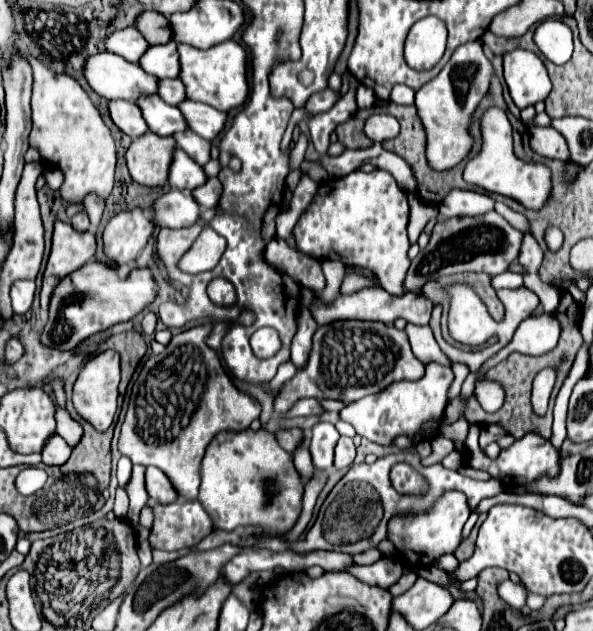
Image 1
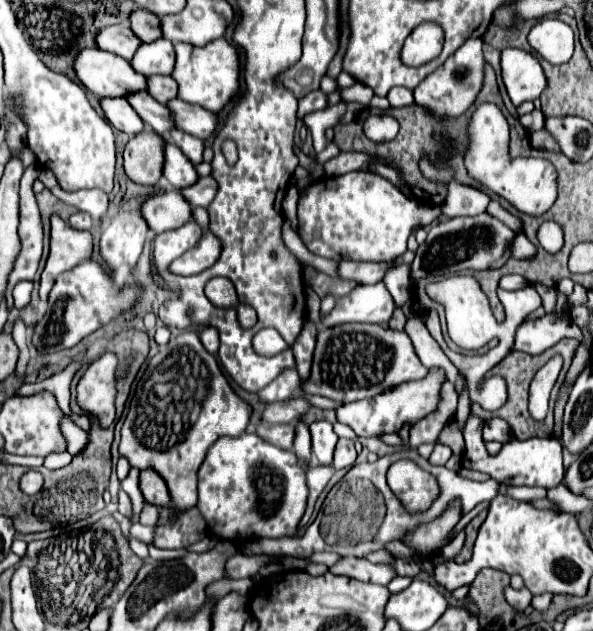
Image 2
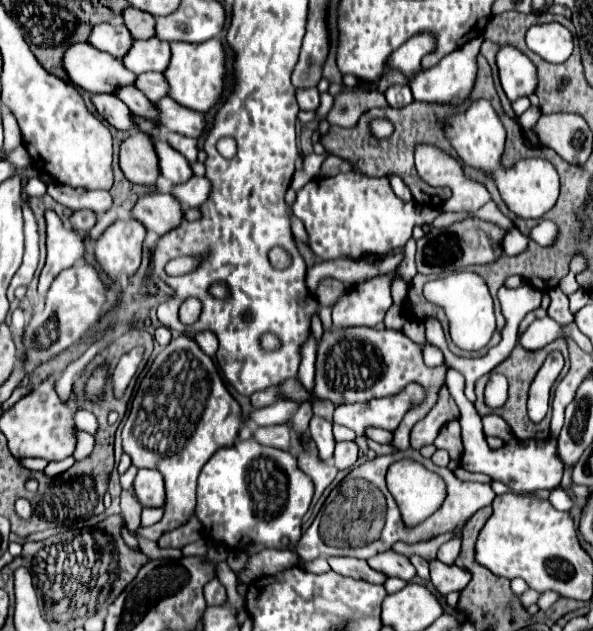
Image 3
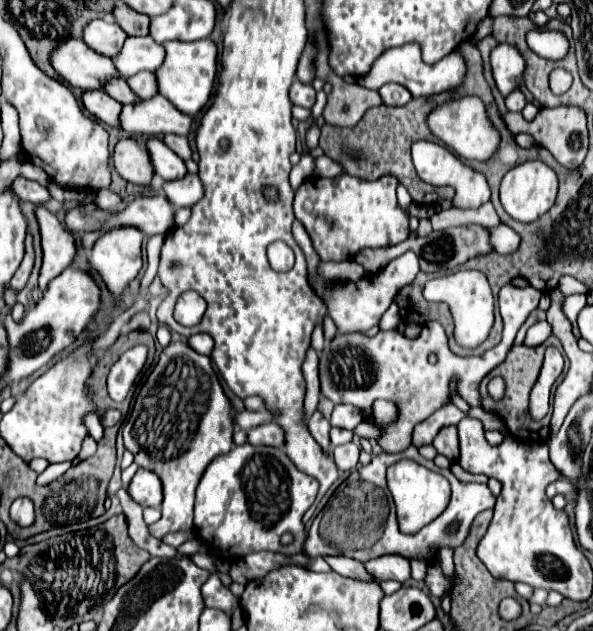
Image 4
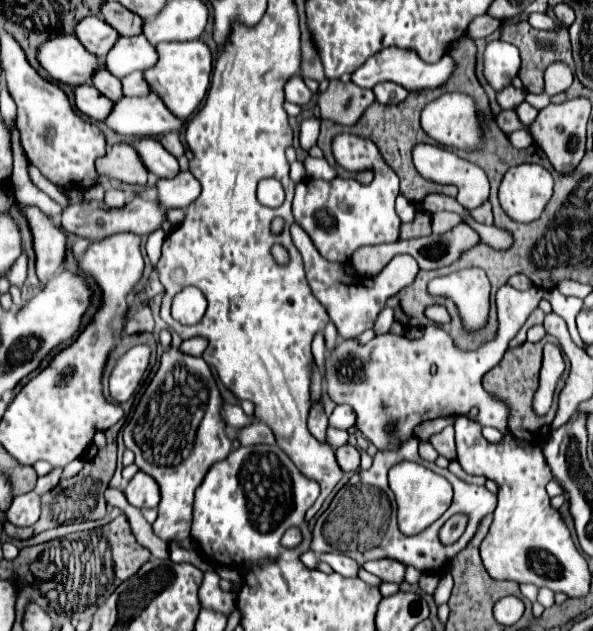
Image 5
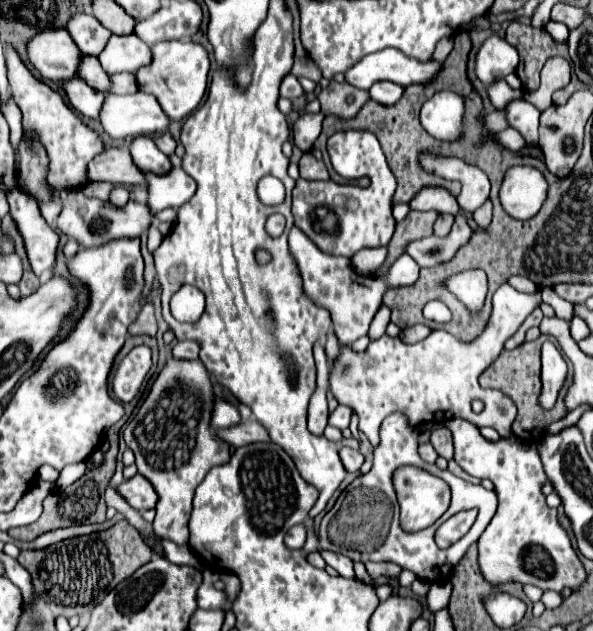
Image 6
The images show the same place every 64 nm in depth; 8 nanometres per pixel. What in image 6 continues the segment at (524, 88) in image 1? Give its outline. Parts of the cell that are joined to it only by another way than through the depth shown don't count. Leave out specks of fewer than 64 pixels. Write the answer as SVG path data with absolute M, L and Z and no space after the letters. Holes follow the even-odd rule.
M490 36L476 56L476 76L486 84L506 78L518 66L518 52L500 36Z

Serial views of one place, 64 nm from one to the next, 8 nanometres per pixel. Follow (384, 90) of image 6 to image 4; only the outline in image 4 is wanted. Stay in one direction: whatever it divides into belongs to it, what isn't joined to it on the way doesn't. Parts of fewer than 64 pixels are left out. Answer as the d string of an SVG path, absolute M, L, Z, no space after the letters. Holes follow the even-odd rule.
M384 84L378 92L386 106L404 106L412 100L412 94L402 84Z

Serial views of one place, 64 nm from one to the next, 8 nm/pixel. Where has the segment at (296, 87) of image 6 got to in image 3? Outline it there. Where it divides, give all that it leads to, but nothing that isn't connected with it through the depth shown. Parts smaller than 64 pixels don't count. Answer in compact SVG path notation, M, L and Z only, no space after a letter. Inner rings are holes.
M306 88L306 90L296 90L296 100L300 110L316 110L320 106L320 92L316 88Z

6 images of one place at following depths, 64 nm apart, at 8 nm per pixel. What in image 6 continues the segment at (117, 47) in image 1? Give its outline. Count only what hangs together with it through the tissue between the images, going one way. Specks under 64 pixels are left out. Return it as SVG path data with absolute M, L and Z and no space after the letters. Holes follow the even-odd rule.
M92 14L72 16L72 22L68 22L68 32L86 56L100 56L112 36L112 32L108 32L108 28L104 28Z

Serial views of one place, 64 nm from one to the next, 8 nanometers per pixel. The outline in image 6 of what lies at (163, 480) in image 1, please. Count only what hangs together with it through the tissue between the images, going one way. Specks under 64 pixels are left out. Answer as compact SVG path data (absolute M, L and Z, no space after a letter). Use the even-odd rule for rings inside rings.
M136 474L130 480L124 480L118 486L118 492L136 510L150 510L158 502L158 494L156 494L154 486L148 480L144 480L144 476L140 476L140 474Z

